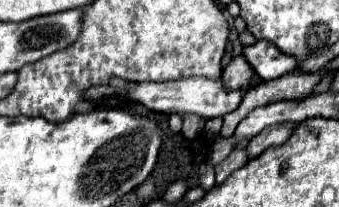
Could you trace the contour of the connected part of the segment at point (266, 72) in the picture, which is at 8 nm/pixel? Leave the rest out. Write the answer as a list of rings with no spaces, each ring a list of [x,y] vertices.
[[[258,40],[250,46],[244,46],[242,56],[248,60],[248,64],[262,80],[280,78],[292,72],[292,68],[296,68],[296,62],[290,56],[284,56],[272,44],[268,44],[268,40]]]

